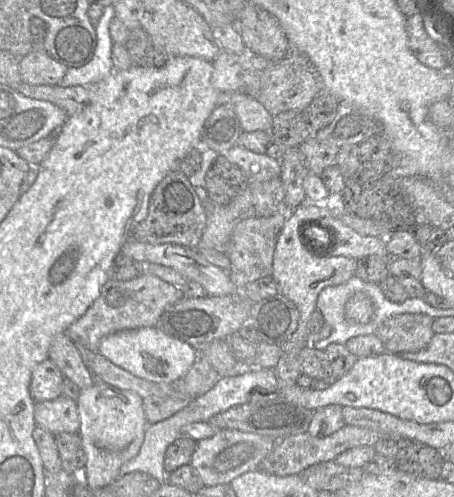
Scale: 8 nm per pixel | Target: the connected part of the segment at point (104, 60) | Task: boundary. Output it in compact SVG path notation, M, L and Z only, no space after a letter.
M112 5L104 8L103 15L96 25L96 45L91 59L79 67L68 67L67 72L59 82L59 86L87 86L107 77L114 70L111 60L113 40L109 25L115 17Z

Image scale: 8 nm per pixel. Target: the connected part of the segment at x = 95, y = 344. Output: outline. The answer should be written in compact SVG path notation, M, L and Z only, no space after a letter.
M147 272L126 281L107 279L101 286L98 298L65 332L73 342L78 341L92 352L98 353L103 337L122 330L155 326L163 311L183 297L180 287Z

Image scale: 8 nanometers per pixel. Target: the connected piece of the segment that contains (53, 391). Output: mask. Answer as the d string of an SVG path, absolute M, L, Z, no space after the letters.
M45 359L37 364L31 374L29 392L35 402L53 400L62 394L64 376L59 368Z

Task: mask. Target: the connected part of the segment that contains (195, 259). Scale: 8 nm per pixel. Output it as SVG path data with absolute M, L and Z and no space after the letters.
M130 235L130 239L124 244L121 254L139 263L154 263L168 266L179 272L188 281L199 283L206 290L207 296L226 296L239 291L227 271L208 262L196 249L187 246L173 243L150 244L139 242Z

